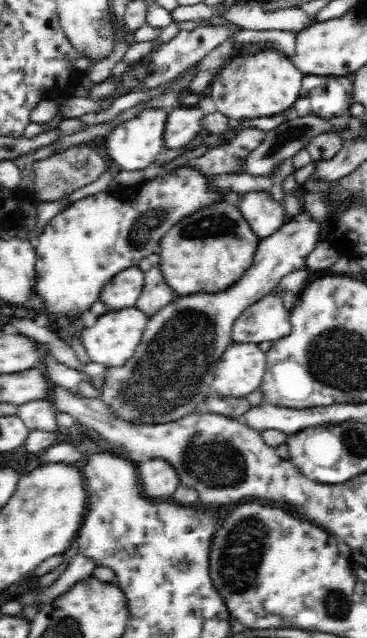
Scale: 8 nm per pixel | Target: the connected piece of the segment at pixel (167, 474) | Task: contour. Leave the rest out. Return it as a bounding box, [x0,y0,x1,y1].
[137,457,181,498]

